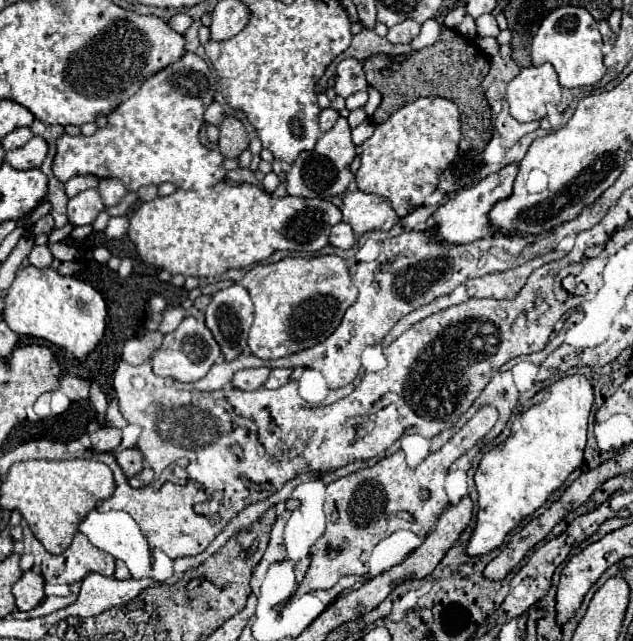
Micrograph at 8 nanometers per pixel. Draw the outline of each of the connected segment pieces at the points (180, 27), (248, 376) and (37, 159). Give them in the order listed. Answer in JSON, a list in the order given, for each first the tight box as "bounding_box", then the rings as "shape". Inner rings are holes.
[{"bounding_box":[170,13,192,33],"shape":[[[178,13],[178,15],[174,15],[174,17],[170,19],[170,27],[172,27],[174,31],[178,31],[178,33],[184,33],[190,25],[192,25],[192,17],[190,17],[190,15],[184,15],[184,13]]]},{"bounding_box":[232,367,270,391],"shape":[[[256,367],[256,369],[242,369],[234,375],[232,385],[242,391],[254,391],[260,389],[266,383],[266,377],[270,375],[268,367]]]},{"bounding_box":[6,135,48,169],"shape":[[[36,135],[24,147],[20,147],[16,151],[8,151],[6,161],[14,169],[32,169],[32,167],[40,167],[44,163],[46,153],[48,153],[48,143]]]}]

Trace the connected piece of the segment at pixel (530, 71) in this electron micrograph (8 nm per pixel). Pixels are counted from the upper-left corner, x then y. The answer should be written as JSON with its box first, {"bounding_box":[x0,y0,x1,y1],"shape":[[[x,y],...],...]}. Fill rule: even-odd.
{"bounding_box":[506,63,560,121],"shape":[[[550,63],[526,67],[508,83],[506,101],[510,103],[510,115],[516,121],[542,119],[548,113],[548,105],[560,103],[560,91],[558,75]]]}

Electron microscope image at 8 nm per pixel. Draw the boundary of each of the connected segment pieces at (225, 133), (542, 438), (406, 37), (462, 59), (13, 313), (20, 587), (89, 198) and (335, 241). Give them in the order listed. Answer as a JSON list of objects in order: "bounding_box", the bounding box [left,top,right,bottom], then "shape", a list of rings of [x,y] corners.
[{"bounding_box":[218,117,248,159],"shape":[[[226,117],[222,121],[218,147],[220,147],[220,153],[230,159],[238,159],[238,155],[248,149],[248,133],[236,117]]]},{"bounding_box":[464,375,592,557],"shape":[[[584,375],[558,379],[528,401],[524,413],[514,419],[510,437],[484,453],[474,475],[478,489],[478,515],[472,537],[464,549],[468,557],[478,557],[498,549],[506,535],[514,531],[522,519],[542,507],[548,495],[582,465],[592,403],[592,385]]]},{"bounding_box":[386,19,420,43],"shape":[[[406,19],[406,21],[390,27],[386,39],[390,43],[410,43],[418,33],[420,33],[420,23],[412,21],[412,19]]]},{"bounding_box":[364,27,490,125],"shape":[[[444,27],[440,39],[434,45],[422,51],[416,51],[404,63],[398,63],[398,65],[388,63],[388,67],[394,69],[394,75],[390,77],[380,75],[380,71],[386,67],[386,61],[390,61],[390,57],[386,55],[374,55],[364,61],[366,81],[382,93],[382,103],[372,115],[372,121],[376,125],[384,123],[402,105],[416,101],[420,97],[442,97],[444,95],[444,97],[450,97],[450,101],[462,101],[466,93],[478,93],[478,97],[484,97],[480,83],[490,69],[488,57],[484,57],[484,53],[472,41],[464,39],[454,29]]]},{"bounding_box":[4,267,106,359],"shape":[[[22,267],[4,297],[4,321],[14,333],[42,337],[76,359],[84,359],[96,349],[104,335],[104,319],[106,303],[92,285],[76,277],[64,277],[50,267]]]},{"bounding_box":[12,569,46,611],"shape":[[[28,569],[16,581],[12,593],[16,597],[16,607],[20,611],[30,611],[46,597],[44,595],[44,577],[36,569]]]},{"bounding_box":[68,189,104,225],"shape":[[[86,189],[68,201],[68,219],[72,225],[90,225],[104,209],[98,189]]]},{"bounding_box":[330,223,356,249],"shape":[[[338,223],[332,227],[332,233],[330,233],[330,245],[338,247],[338,249],[352,249],[356,243],[356,235],[352,231],[352,227],[348,223]]]}]

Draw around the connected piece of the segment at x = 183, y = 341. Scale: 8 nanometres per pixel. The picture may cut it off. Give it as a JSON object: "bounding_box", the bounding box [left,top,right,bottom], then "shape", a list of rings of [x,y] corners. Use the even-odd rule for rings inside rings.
{"bounding_box":[150,317,222,383],"shape":[[[186,317],[178,325],[178,329],[164,335],[164,341],[156,349],[156,353],[152,355],[150,363],[152,363],[154,373],[160,377],[172,377],[172,379],[182,381],[182,383],[194,383],[210,371],[210,367],[214,365],[214,361],[220,355],[222,355],[220,347],[214,341],[210,329],[204,325],[204,321],[198,321],[196,317]]]}

